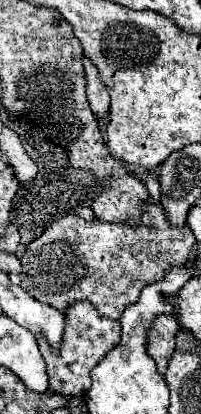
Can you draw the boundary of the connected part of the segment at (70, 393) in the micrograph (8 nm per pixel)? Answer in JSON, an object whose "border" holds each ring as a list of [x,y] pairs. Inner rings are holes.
{"border":[[[77,301],[73,303],[65,313],[65,331],[61,339],[61,347],[53,349],[43,335],[35,335],[39,343],[39,351],[47,363],[47,375],[49,375],[49,389],[57,395],[67,397],[81,397],[91,387],[91,369],[119,343],[121,339],[121,325],[119,321],[107,319],[97,313],[97,309],[89,301]]]}

